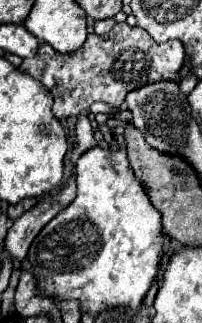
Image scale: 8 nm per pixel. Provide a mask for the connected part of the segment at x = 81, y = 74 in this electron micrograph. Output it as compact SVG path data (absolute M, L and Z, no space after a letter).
M118 23L104 35L88 35L86 43L74 53L58 53L48 43L40 43L36 57L24 59L20 71L40 81L54 97L54 115L76 117L94 101L104 101L118 109L126 93L154 81L178 81L178 69L184 63L184 47L176 41L156 43L142 27Z

